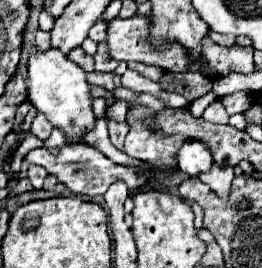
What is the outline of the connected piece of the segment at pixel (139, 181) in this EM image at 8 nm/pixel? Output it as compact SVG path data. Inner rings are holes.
M65 145L59 151L59 155L53 155L49 149L41 147L41 149L29 151L25 161L35 163L35 165L43 165L51 175L55 175L59 179L59 183L63 183L75 195L91 195L91 197L103 195L109 189L109 185L113 185L115 181L123 181L129 187L129 191L137 191L153 181L151 171L139 171L135 167L115 165L103 153L99 153L99 149L95 149L91 145Z

